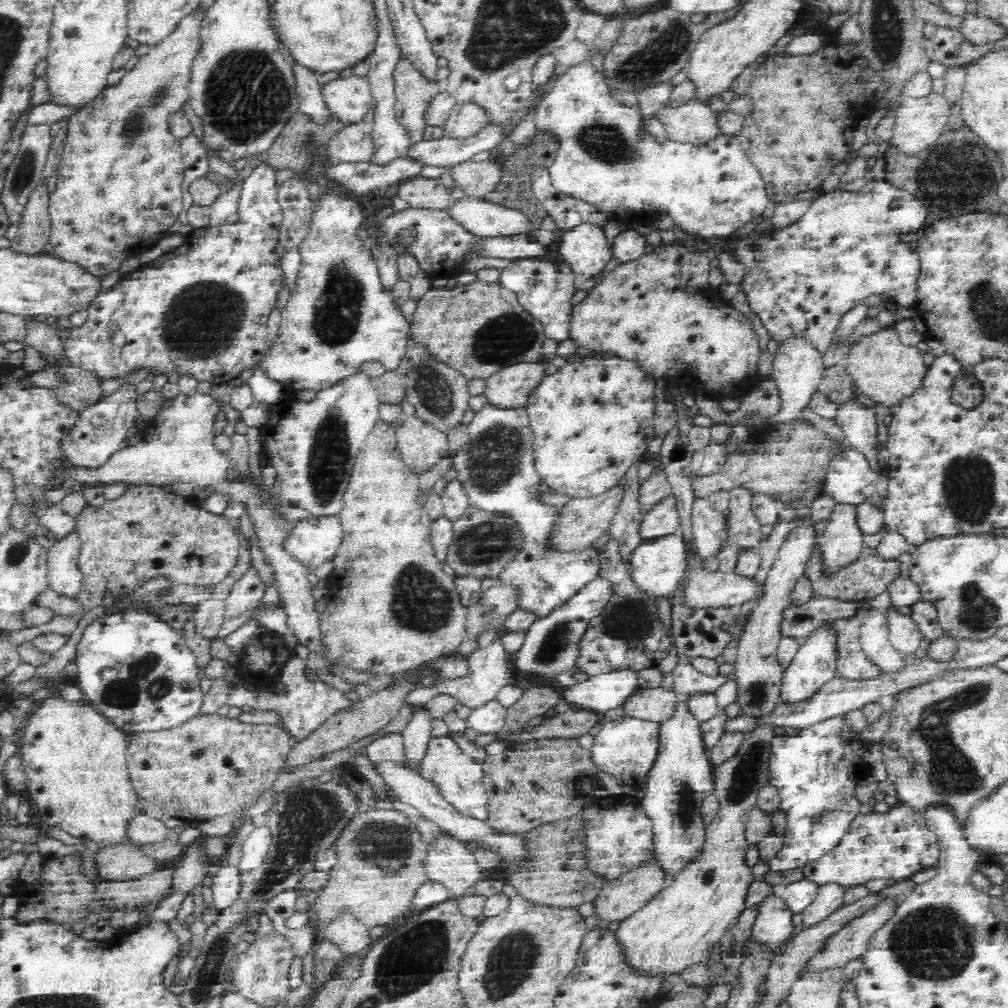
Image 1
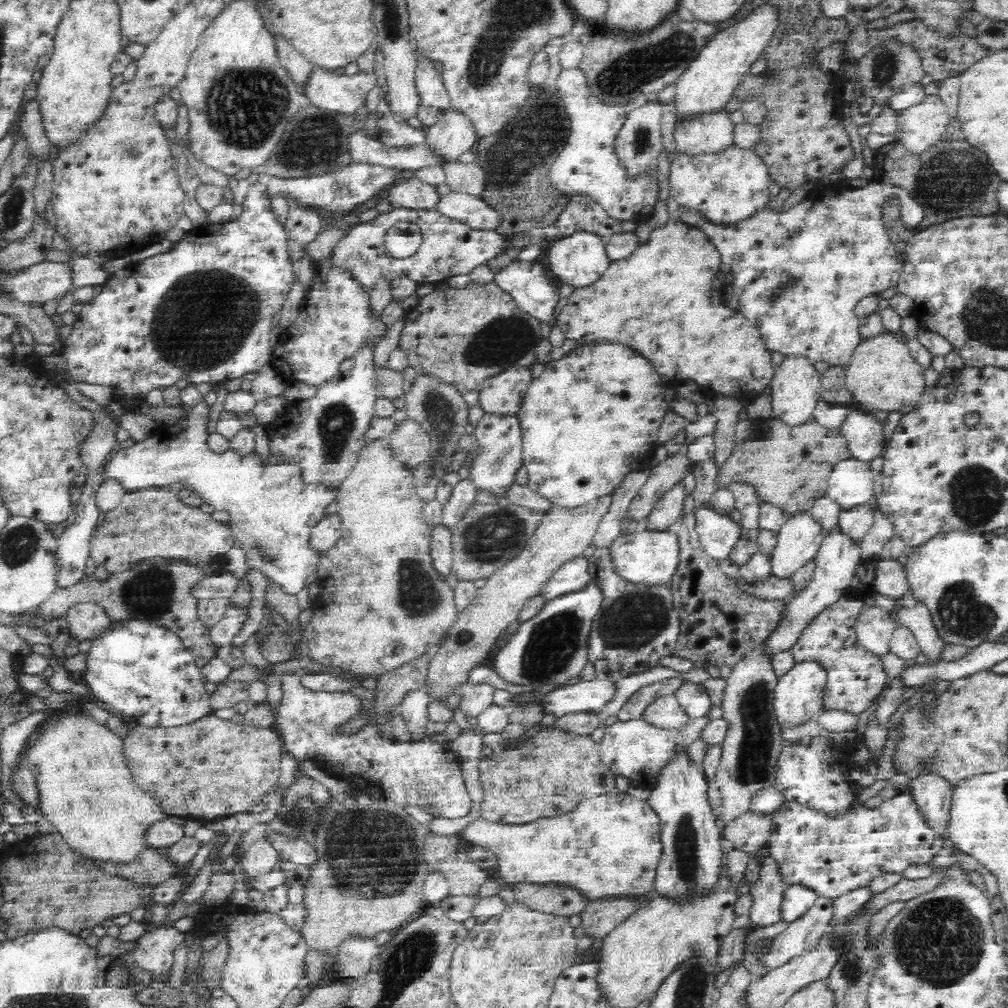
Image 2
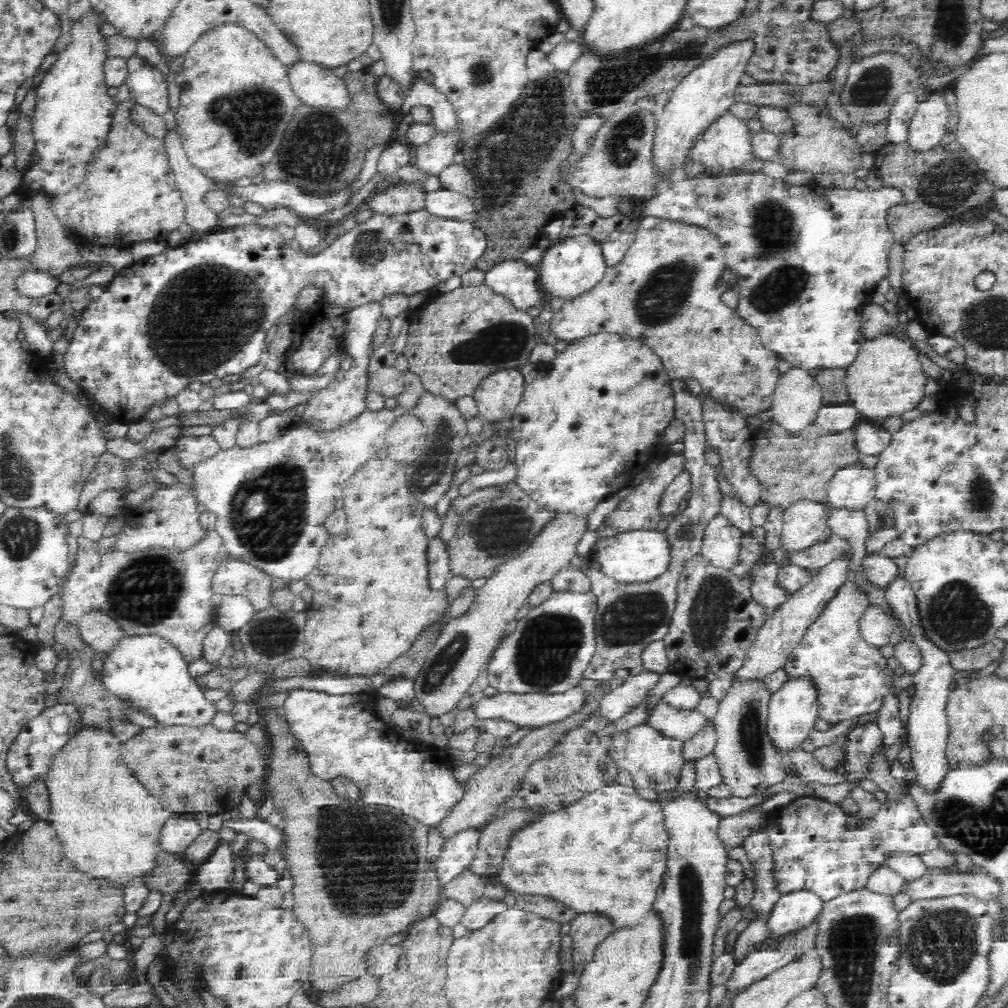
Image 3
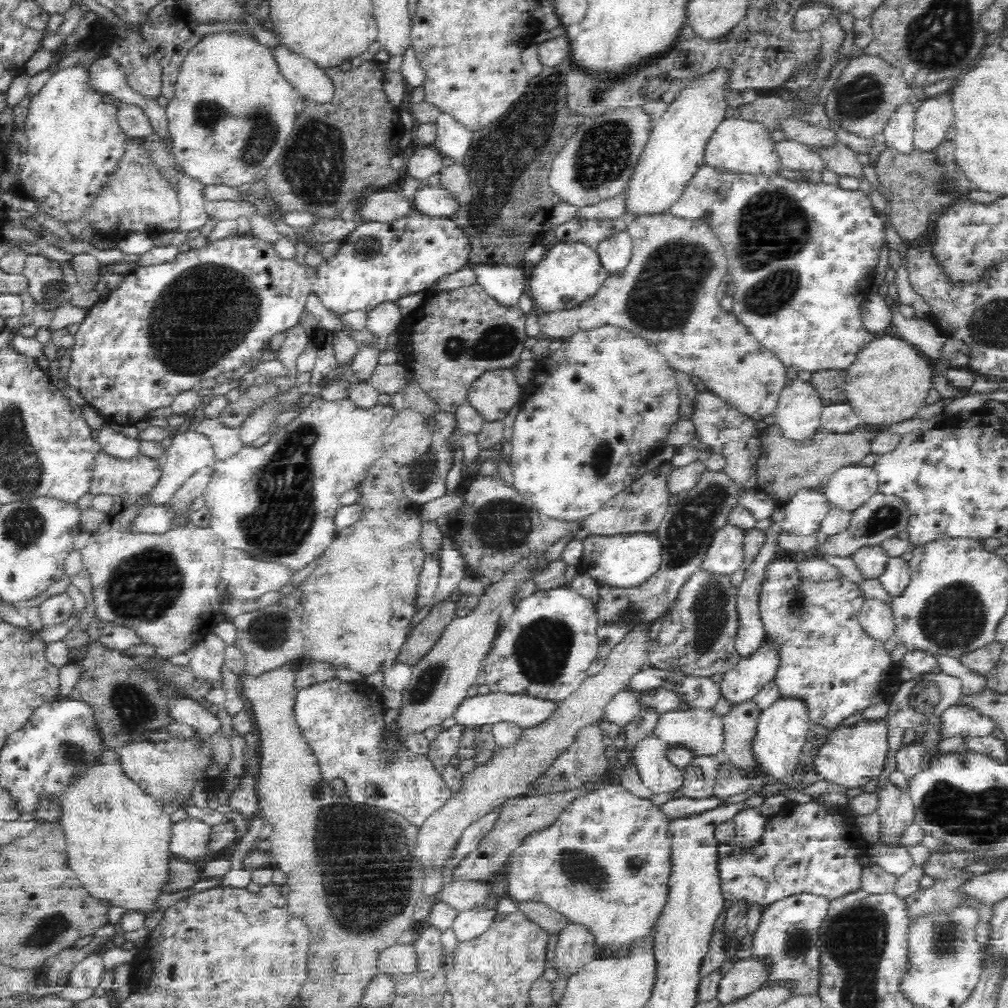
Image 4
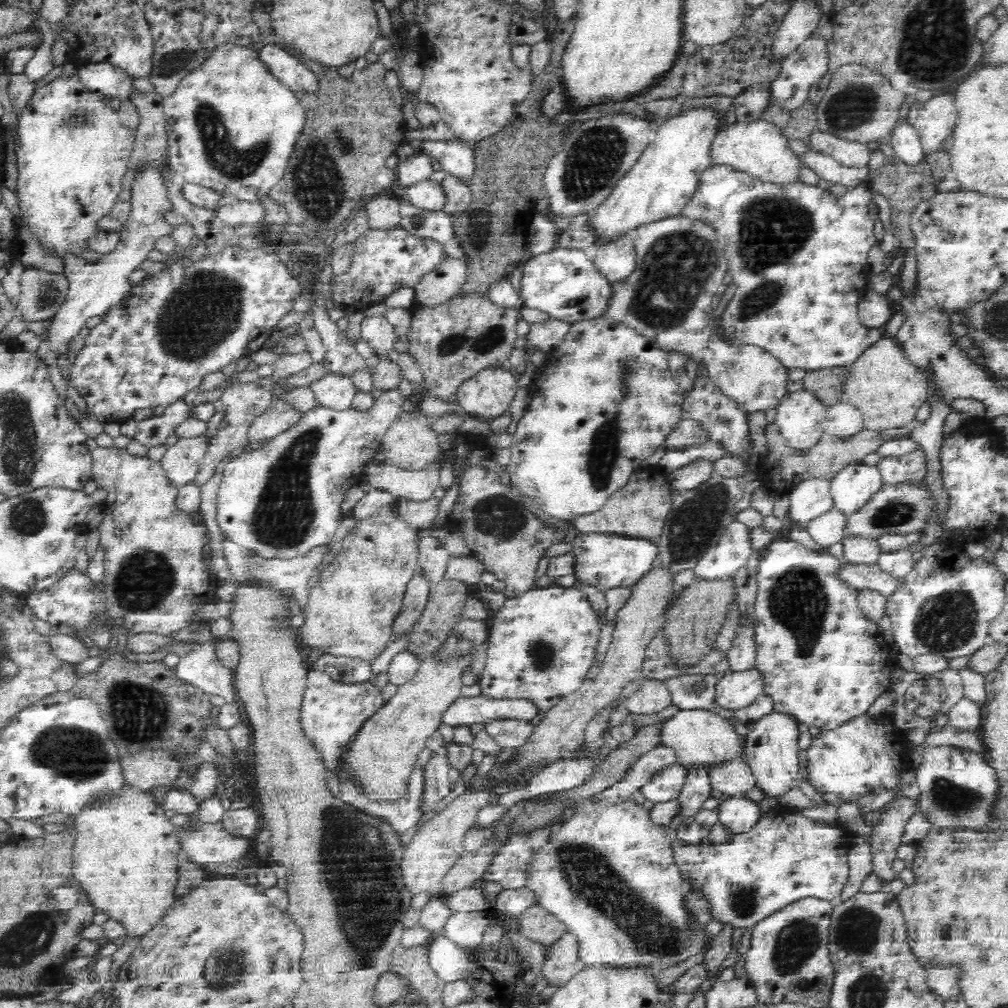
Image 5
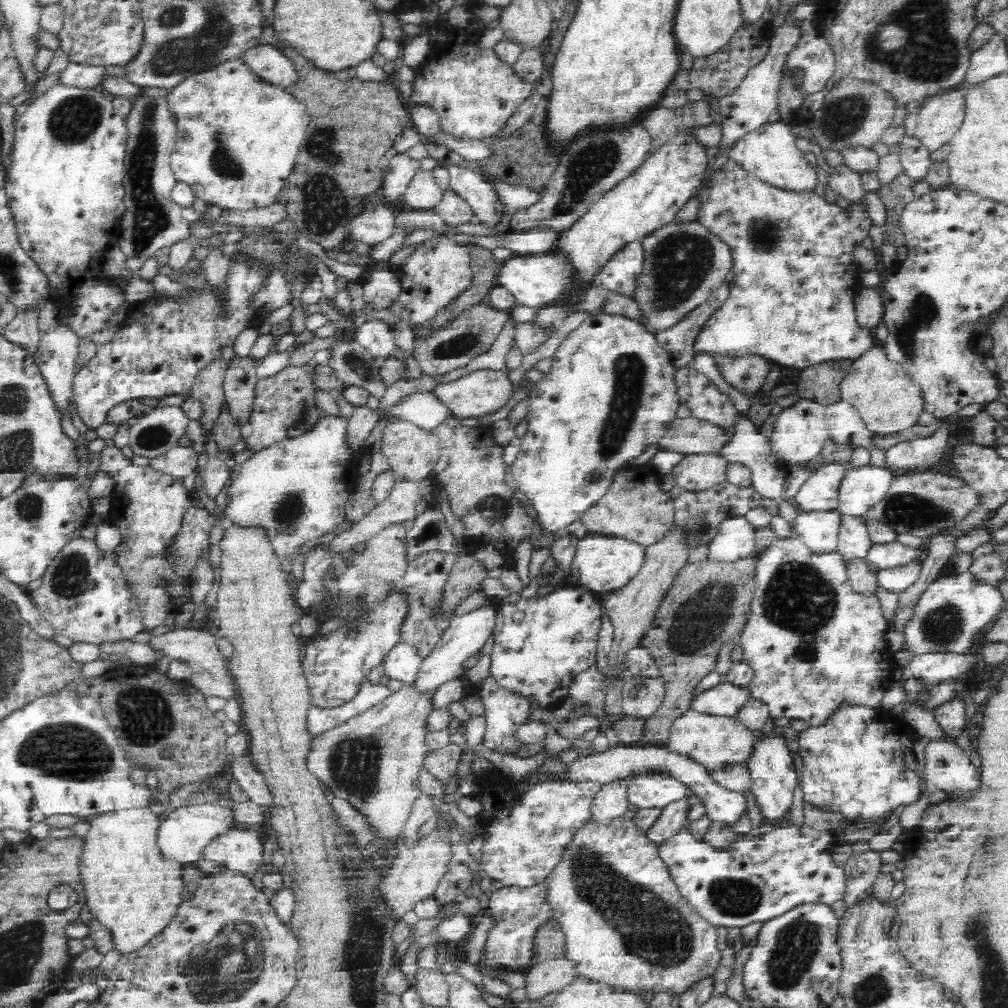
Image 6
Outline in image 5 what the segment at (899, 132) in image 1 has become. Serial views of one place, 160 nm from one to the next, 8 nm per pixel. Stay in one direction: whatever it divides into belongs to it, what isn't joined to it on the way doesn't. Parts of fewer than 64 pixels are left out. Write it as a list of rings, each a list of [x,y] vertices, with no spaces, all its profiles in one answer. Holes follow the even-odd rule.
[[[950,91],[933,94],[918,110],[913,127],[919,134],[925,156],[937,151],[943,140],[953,133],[956,119],[957,110]]]

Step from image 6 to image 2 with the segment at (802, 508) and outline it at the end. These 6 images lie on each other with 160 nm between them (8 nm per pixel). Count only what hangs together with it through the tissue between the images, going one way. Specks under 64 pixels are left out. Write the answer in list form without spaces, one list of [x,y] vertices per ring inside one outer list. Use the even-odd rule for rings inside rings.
[[[808,511],[788,515],[770,556],[770,575],[778,580],[791,580],[798,568],[812,562],[824,538],[822,529]]]

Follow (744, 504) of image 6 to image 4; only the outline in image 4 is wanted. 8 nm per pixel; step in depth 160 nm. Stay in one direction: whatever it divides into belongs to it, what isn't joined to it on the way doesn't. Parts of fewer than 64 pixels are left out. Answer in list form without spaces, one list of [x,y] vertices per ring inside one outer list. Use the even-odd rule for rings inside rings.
[[[705,468],[700,480],[688,491],[686,497],[676,505],[669,506],[658,527],[656,535],[663,548],[660,570],[637,587],[618,588],[608,586],[606,583],[598,584],[599,597],[595,607],[597,637],[600,644],[595,660],[588,667],[588,677],[602,672],[612,649],[616,648],[636,627],[649,631],[652,624],[670,610],[684,581],[700,568],[715,532],[727,523],[727,516],[738,506],[735,497],[738,491],[744,490],[736,486],[723,471],[720,473]]]

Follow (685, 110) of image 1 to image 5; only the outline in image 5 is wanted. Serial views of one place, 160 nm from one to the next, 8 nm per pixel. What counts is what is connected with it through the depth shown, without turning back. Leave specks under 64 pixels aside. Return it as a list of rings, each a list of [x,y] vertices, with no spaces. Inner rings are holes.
[[[760,119],[729,121],[729,126],[719,129],[716,133],[711,144],[710,156],[714,166],[728,165],[734,170],[760,177],[760,180],[774,184],[798,181],[801,170],[797,156],[789,147],[785,134],[774,123]]]

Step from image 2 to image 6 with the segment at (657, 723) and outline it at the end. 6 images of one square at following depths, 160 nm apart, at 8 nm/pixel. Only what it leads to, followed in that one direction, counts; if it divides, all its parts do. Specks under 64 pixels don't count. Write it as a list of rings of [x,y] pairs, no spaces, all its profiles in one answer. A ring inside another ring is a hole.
[[[689,709],[672,722],[670,734],[665,743],[668,751],[702,765],[708,772],[725,768],[728,764],[747,764],[747,756],[755,744],[753,732],[746,729],[734,717],[710,716]]]

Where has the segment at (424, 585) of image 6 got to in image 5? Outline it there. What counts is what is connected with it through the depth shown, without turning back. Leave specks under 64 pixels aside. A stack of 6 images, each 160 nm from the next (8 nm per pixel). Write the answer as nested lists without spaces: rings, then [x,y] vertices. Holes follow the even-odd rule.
[[[434,536],[419,538],[418,552],[419,566],[424,569],[424,575],[430,579],[432,584],[440,582],[451,556],[450,552]]]

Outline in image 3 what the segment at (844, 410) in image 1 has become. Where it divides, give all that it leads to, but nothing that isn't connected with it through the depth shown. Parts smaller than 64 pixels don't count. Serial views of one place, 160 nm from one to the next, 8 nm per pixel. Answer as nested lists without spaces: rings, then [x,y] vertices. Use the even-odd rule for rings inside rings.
[[[864,420],[855,424],[853,437],[861,457],[879,455],[890,444],[890,434],[880,423]]]

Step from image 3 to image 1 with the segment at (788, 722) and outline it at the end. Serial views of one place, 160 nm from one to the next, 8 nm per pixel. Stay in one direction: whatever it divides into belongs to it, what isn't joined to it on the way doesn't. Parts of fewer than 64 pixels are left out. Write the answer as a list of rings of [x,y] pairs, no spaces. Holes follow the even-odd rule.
[[[824,621],[818,628],[812,629],[808,636],[801,641],[791,663],[784,669],[780,690],[781,701],[784,704],[794,704],[794,702],[802,702],[802,700],[812,698],[823,684],[835,677],[836,660],[838,660],[836,623]]]

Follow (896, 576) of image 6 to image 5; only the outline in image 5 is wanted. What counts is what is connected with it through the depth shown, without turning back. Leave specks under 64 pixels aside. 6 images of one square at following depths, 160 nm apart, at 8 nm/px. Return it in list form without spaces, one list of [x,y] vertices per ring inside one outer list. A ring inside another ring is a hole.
[[[876,563],[874,564],[850,564],[840,565],[837,578],[846,582],[856,590],[875,590],[883,596],[890,596],[900,584],[900,580],[894,580],[884,572]]]

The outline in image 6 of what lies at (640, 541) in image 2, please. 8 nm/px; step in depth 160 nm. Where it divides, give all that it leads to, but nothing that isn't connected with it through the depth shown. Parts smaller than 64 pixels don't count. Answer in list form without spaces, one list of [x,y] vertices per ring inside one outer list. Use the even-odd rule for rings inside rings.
[[[588,534],[577,542],[568,574],[589,592],[605,596],[626,586],[638,574],[644,564],[644,550],[642,545],[625,538]]]

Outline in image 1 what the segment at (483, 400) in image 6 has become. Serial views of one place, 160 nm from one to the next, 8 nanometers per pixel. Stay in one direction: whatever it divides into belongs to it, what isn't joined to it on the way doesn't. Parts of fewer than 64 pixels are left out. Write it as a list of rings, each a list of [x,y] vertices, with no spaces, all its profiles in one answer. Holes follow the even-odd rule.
[[[519,363],[498,370],[486,379],[483,395],[500,408],[524,407],[529,396],[546,377],[546,363]]]

